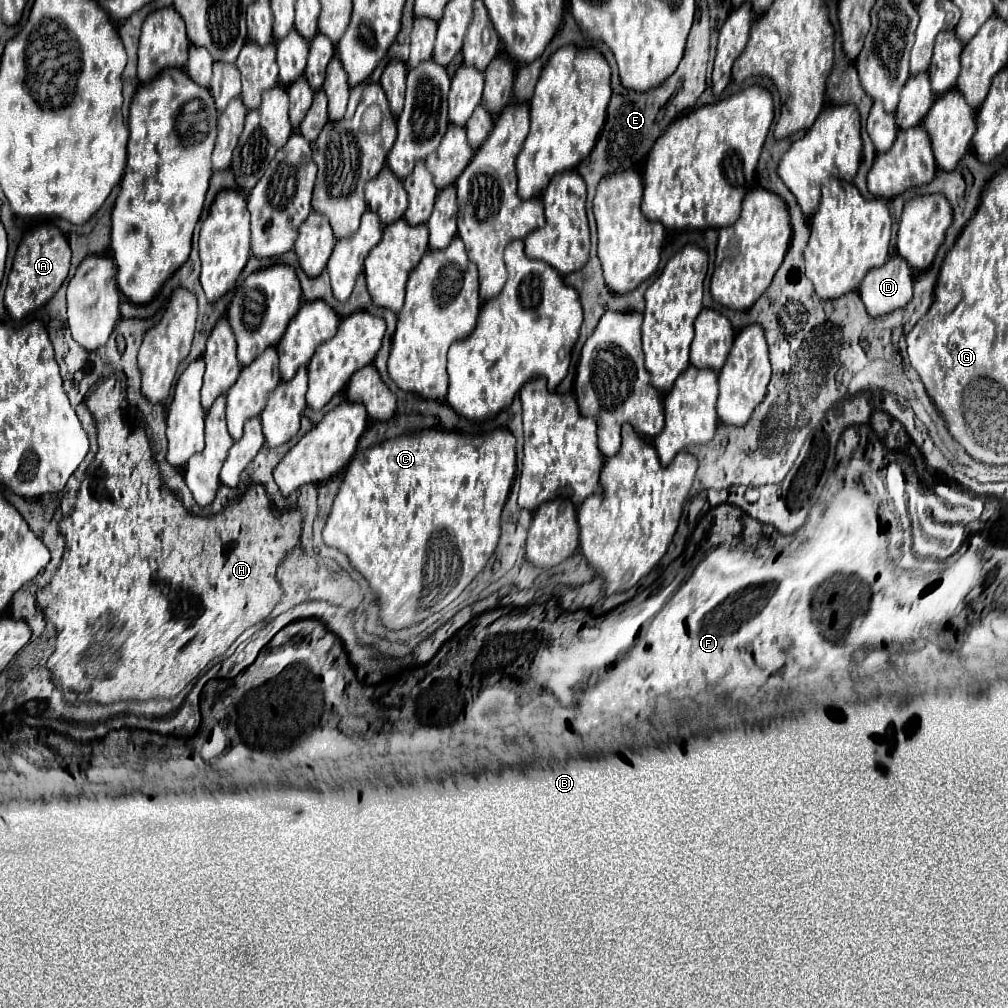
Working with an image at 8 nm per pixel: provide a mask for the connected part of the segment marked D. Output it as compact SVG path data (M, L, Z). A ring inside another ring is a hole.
M890 257L882 267L874 267L860 283L860 297L872 317L902 309L912 299L912 267L900 257Z

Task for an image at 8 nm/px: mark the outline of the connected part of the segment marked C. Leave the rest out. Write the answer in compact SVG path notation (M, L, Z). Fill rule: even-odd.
M430 428L416 431L416 433L406 433L406 435L400 435L396 439L382 441L382 443L372 445L370 449L366 449L362 453L356 453L354 459L350 461L350 465L346 467L338 495L334 499L334 505L332 505L332 513L330 513L326 527L324 527L324 543L346 553L350 563L368 579L372 591L378 595L380 619L382 619L384 627L396 631L396 629L416 625L416 623L424 621L426 617L434 615L436 611L444 609L446 605L450 605L488 563L488 559L490 559L490 555L496 549L498 539L500 539L500 515L502 515L504 503L508 499L514 473L516 473L516 439L508 429L494 429L474 436L452 430Z

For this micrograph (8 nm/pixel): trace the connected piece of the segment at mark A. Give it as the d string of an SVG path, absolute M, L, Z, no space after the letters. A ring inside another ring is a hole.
M42 225L28 233L18 245L12 271L8 275L8 285L4 293L4 305L14 319L22 319L26 313L42 307L60 289L70 269L70 247L64 233L54 225Z

